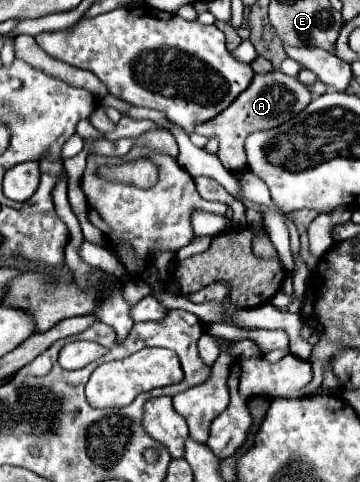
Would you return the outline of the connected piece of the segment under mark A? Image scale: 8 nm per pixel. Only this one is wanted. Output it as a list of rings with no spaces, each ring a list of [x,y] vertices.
[[[273,69],[269,73],[259,73],[253,77],[251,85],[223,111],[223,115],[217,115],[211,119],[211,123],[201,123],[195,133],[205,135],[207,139],[217,137],[219,151],[217,157],[221,159],[223,167],[229,173],[241,173],[247,167],[247,153],[245,153],[245,139],[253,131],[265,131],[271,127],[279,127],[281,123],[289,121],[293,115],[303,111],[311,103],[313,95],[307,85],[303,85],[297,77],[289,77],[279,69]]]

